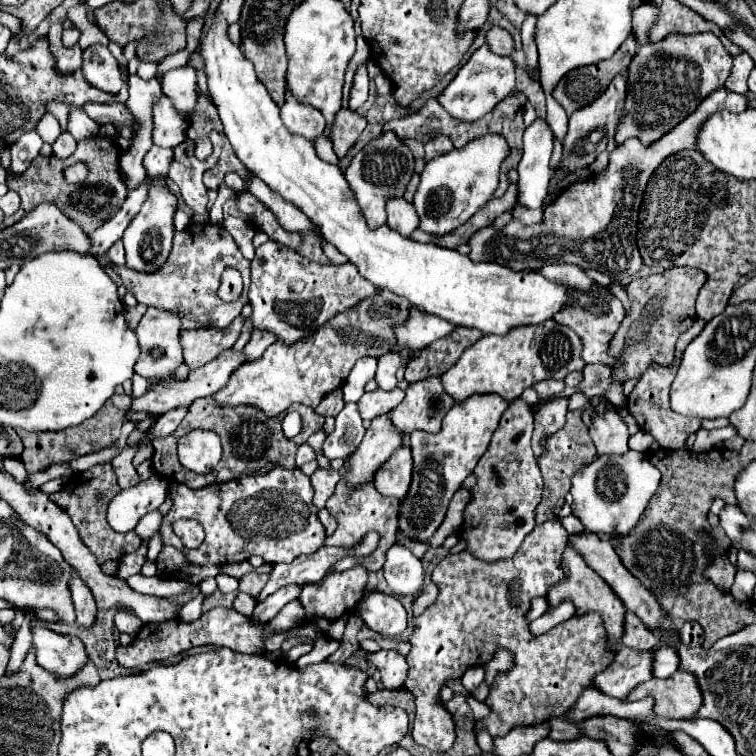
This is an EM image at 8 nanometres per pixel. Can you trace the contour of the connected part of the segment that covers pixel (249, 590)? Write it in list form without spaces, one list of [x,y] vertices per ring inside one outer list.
[[[249,572],[247,576],[243,576],[239,580],[239,592],[245,592],[253,598],[259,596],[261,588],[267,584],[267,574],[255,574],[255,572]]]

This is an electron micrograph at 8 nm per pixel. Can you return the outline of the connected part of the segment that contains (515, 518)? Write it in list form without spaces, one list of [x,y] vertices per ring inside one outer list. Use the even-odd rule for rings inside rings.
[[[517,398],[503,412],[499,428],[473,472],[477,484],[471,488],[471,500],[463,510],[463,524],[457,536],[467,542],[467,552],[487,564],[515,556],[523,538],[535,528],[535,506],[541,500],[543,478],[531,448],[531,436],[531,406]]]

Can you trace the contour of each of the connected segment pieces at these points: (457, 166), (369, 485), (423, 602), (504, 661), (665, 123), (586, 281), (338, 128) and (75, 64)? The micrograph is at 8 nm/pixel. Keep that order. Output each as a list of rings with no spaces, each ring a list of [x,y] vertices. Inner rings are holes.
[[[487,134],[481,138],[471,140],[465,148],[454,149],[437,160],[431,160],[425,164],[425,170],[421,172],[421,184],[415,192],[413,206],[421,218],[421,230],[431,234],[449,234],[461,224],[465,224],[479,208],[483,208],[495,194],[499,186],[499,166],[509,156],[509,144],[499,134]],[[437,196],[439,202],[433,204],[435,210],[431,210],[431,198]]]
[[[347,458],[345,464],[343,464],[343,468],[339,470],[341,472],[341,482],[337,484],[335,494],[327,500],[327,510],[337,518],[337,530],[333,532],[333,536],[329,536],[325,540],[325,544],[329,544],[329,546],[355,546],[355,544],[361,542],[361,538],[369,530],[377,530],[383,536],[383,540],[379,542],[379,548],[373,552],[373,556],[369,556],[369,558],[345,558],[339,564],[335,564],[333,570],[347,570],[347,568],[353,568],[355,564],[363,564],[367,570],[379,570],[383,566],[387,548],[391,548],[391,544],[395,544],[395,540],[397,540],[395,512],[399,512],[399,500],[383,496],[381,492],[377,492],[373,480],[369,480],[365,484],[349,486],[347,484],[349,466],[351,466],[351,458]]]
[[[431,582],[431,584],[427,584],[427,586],[423,588],[423,592],[417,596],[417,600],[413,602],[413,614],[415,614],[415,616],[423,614],[423,612],[425,612],[425,608],[429,608],[429,606],[437,600],[437,596],[439,596],[437,586],[435,586],[433,582]]]
[[[499,648],[499,652],[485,664],[485,679],[484,681],[491,686],[495,680],[495,676],[499,676],[499,672],[507,672],[511,670],[513,664],[511,652],[507,652],[507,648]]]
[[[713,32],[703,34],[675,34],[667,36],[655,46],[641,46],[637,50],[637,56],[629,64],[629,86],[627,86],[627,102],[625,102],[625,116],[619,122],[615,140],[621,144],[623,140],[637,136],[643,144],[651,144],[659,140],[663,134],[667,134],[671,128],[675,128],[681,120],[685,120],[695,108],[703,102],[705,96],[709,96],[713,90],[723,88],[727,82],[727,76],[731,74],[733,56],[725,50],[721,40]]]
[[[545,264],[539,272],[547,280],[551,280],[555,284],[563,284],[565,288],[591,288],[591,284],[595,284],[595,288],[607,288],[607,286],[599,286],[597,282],[593,282],[575,264]]]
[[[345,108],[337,112],[335,124],[331,128],[331,142],[333,142],[335,154],[339,158],[343,158],[349,152],[349,148],[357,142],[365,124],[367,124],[367,120],[363,116],[359,116],[357,112],[351,112]]]
[[[59,26],[59,30],[51,30],[47,34],[49,48],[53,52],[57,70],[61,70],[63,74],[71,74],[73,70],[81,68],[81,48],[79,48],[79,44],[65,48],[63,42],[61,42],[61,32],[63,32],[63,26]]]

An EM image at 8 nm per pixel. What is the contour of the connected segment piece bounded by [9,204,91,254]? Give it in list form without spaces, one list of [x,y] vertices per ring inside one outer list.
[[[39,204],[23,220],[9,228],[13,234],[31,236],[37,242],[37,252],[51,250],[77,250],[89,254],[91,238],[55,204]]]

